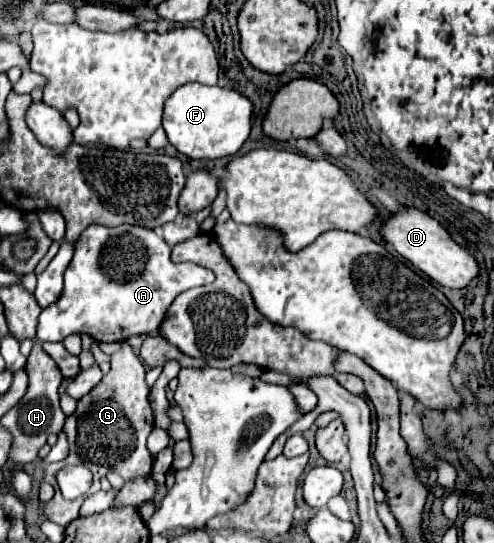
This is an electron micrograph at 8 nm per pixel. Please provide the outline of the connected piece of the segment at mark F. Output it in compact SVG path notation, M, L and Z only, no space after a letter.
M186 84L176 88L164 104L162 128L166 130L168 142L184 156L194 160L214 160L236 154L250 134L252 102L230 88Z

